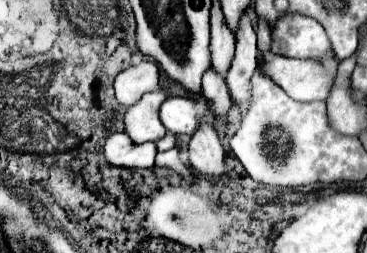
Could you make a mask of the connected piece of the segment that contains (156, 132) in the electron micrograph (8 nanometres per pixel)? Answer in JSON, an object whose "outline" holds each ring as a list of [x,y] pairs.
{"outline":[[[156,90],[150,94],[144,94],[140,102],[130,106],[124,116],[124,132],[130,136],[134,144],[144,142],[158,142],[166,128],[162,126],[158,118],[158,106],[166,100],[166,90]]]}

